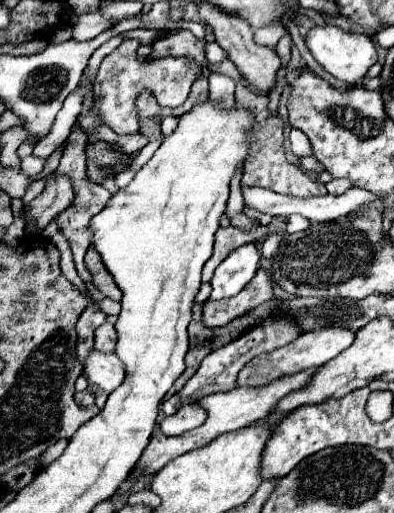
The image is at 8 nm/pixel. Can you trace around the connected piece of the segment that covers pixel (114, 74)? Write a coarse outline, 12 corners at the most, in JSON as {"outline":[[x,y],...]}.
{"outline":[[137,39],[109,53],[93,83],[117,135],[139,133],[147,81],[195,81],[191,59],[139,61]]}

